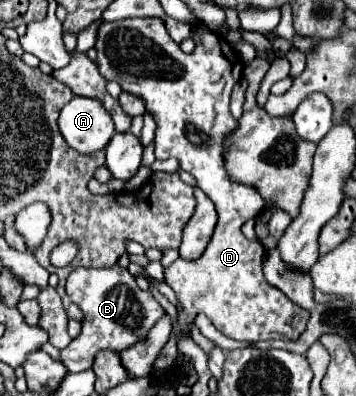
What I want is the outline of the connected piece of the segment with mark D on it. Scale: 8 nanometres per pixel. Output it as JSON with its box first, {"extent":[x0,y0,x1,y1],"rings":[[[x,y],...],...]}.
{"extent":[95,19,309,359],"rings":[[[123,19],[123,21],[113,21],[113,23],[103,23],[103,25],[99,27],[97,43],[95,43],[99,73],[101,73],[107,81],[117,81],[117,83],[121,85],[123,91],[129,91],[129,93],[133,93],[133,95],[143,97],[145,103],[147,103],[147,111],[153,113],[153,117],[155,117],[155,121],[157,121],[157,133],[155,133],[155,157],[157,157],[157,159],[169,159],[169,157],[175,157],[175,159],[179,161],[181,169],[185,169],[187,173],[191,173],[191,175],[195,177],[197,185],[199,185],[199,187],[205,191],[205,195],[213,201],[215,211],[217,211],[217,215],[219,215],[219,221],[217,221],[217,225],[215,225],[213,237],[211,237],[207,249],[203,251],[203,255],[201,255],[199,259],[195,259],[195,261],[185,261],[185,259],[179,257],[173,265],[169,265],[169,267],[165,269],[165,283],[175,291],[177,301],[179,301],[179,303],[177,303],[177,323],[179,323],[179,331],[173,331],[173,333],[171,333],[171,339],[167,341],[167,345],[163,347],[163,351],[159,353],[159,357],[173,357],[173,359],[177,359],[177,355],[179,355],[179,347],[177,347],[179,337],[181,337],[181,335],[189,335],[189,325],[193,323],[193,319],[195,319],[199,313],[205,313],[205,315],[211,319],[211,323],[215,325],[216,329],[224,333],[226,336],[233,337],[233,339],[239,341],[251,341],[251,343],[257,343],[257,341],[269,341],[269,339],[291,339],[291,341],[295,341],[297,337],[301,337],[301,333],[305,331],[305,327],[307,327],[307,323],[309,323],[309,311],[305,311],[305,309],[301,309],[299,305],[295,305],[287,295],[283,295],[279,289],[275,289],[273,285],[269,285],[269,283],[265,281],[265,277],[263,277],[263,257],[265,257],[265,249],[263,249],[263,245],[257,245],[257,243],[249,241],[249,239],[241,233],[243,223],[249,221],[249,219],[253,219],[253,217],[257,217],[257,215],[265,209],[265,201],[261,201],[261,195],[259,195],[253,187],[249,187],[249,185],[237,185],[237,181],[233,181],[233,179],[227,177],[225,157],[223,157],[225,137],[229,137],[229,133],[233,133],[233,129],[237,129],[237,121],[235,121],[235,119],[231,117],[231,113],[229,113],[229,95],[231,95],[233,85],[243,77],[243,61],[237,57],[237,53],[235,53],[235,49],[231,47],[231,43],[227,43],[225,37],[221,37],[221,35],[217,35],[217,33],[211,33],[205,23],[196,26],[192,32],[193,41],[195,41],[195,49],[193,49],[193,53],[183,53],[183,51],[179,49],[179,45],[169,37],[169,33],[167,33],[167,29],[165,29],[165,25],[163,25],[161,19]]]}

